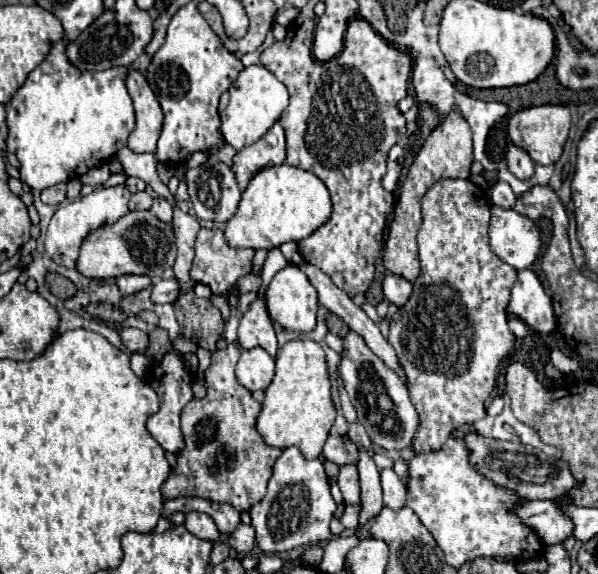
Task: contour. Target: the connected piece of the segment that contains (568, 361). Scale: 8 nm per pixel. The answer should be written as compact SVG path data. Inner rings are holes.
M552 350L550 360L564 374L570 374L570 372L574 372L578 368L578 360L574 356L570 356L570 354L564 354L562 350Z

